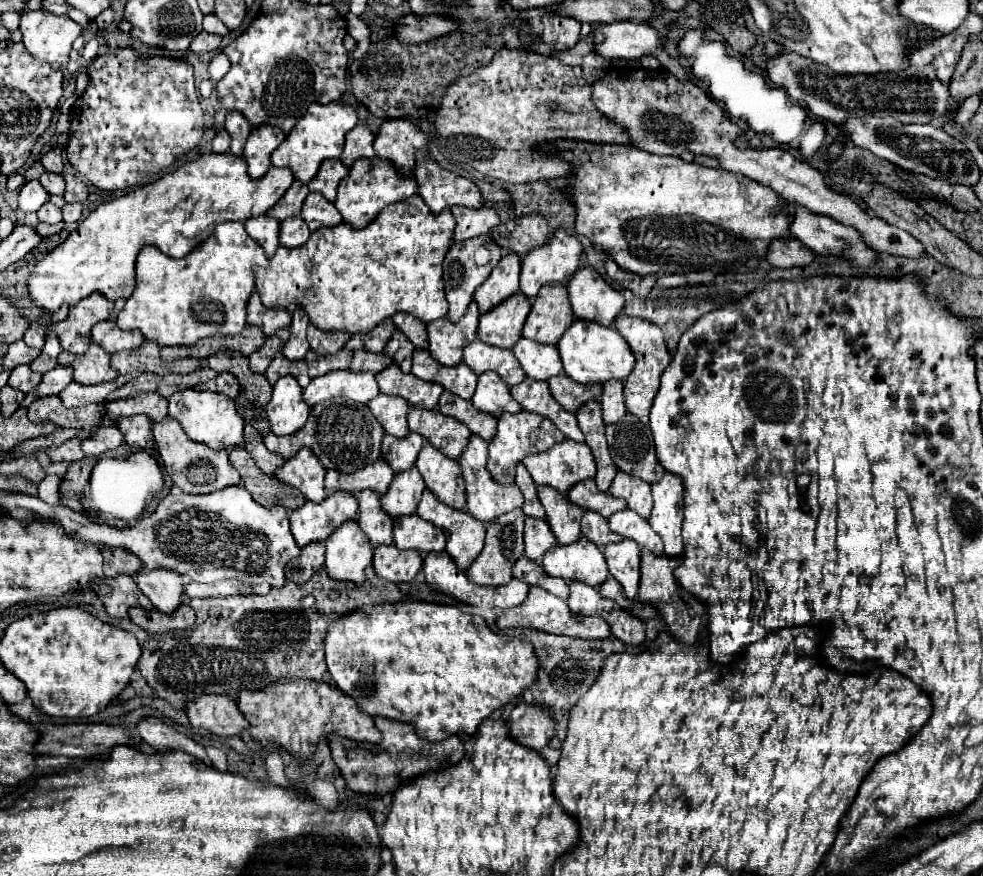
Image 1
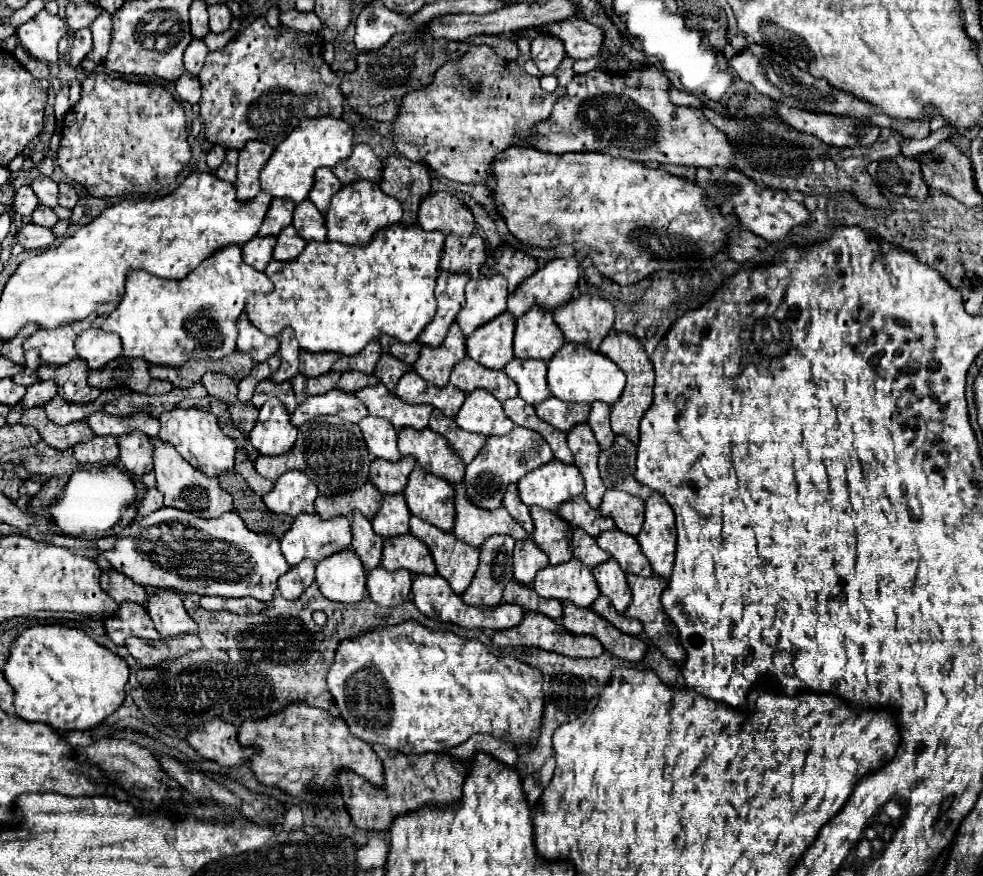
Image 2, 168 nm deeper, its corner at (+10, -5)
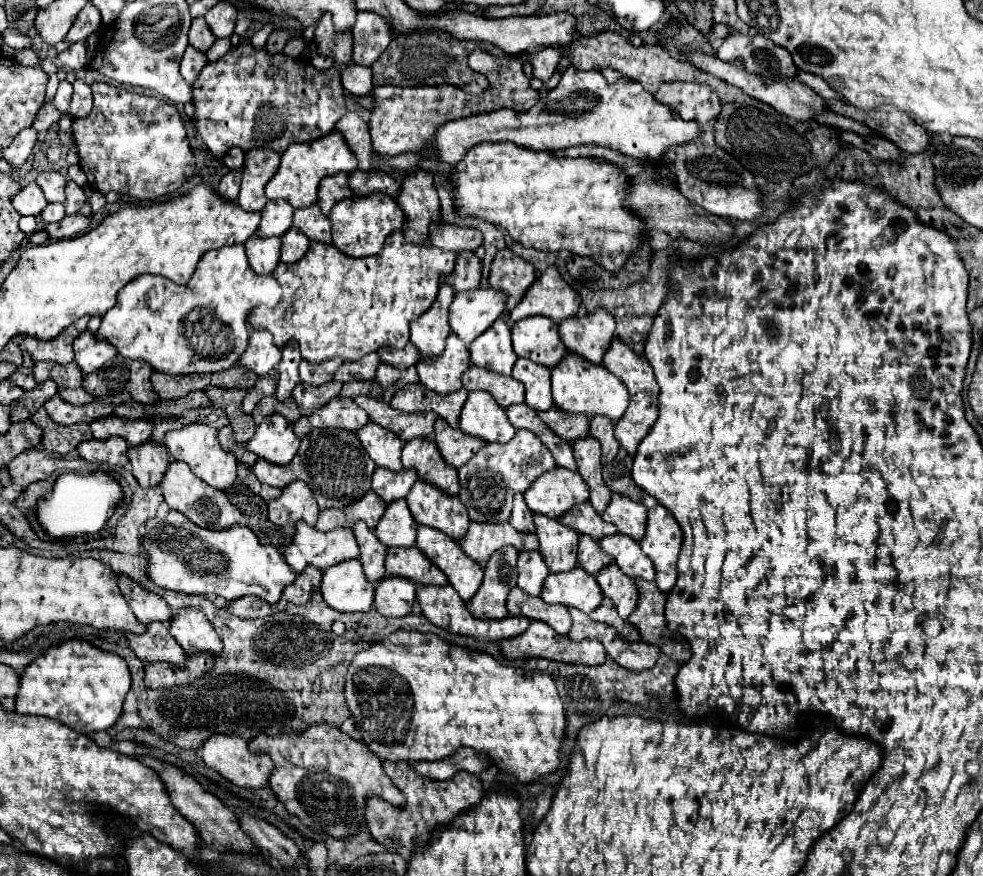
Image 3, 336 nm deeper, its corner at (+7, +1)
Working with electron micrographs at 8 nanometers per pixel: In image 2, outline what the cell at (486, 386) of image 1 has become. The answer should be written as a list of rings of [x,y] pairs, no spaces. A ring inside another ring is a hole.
[[[484,389],[472,391],[464,405],[458,411],[456,423],[460,429],[470,431],[470,433],[480,433],[480,435],[508,435],[512,431],[512,421],[502,411],[500,401],[492,397],[492,393]]]

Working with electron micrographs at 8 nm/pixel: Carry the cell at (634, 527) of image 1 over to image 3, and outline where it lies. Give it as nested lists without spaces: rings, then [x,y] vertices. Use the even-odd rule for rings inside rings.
[[[623,533],[607,535],[601,541],[601,549],[615,559],[619,569],[629,577],[643,577],[645,581],[655,579],[655,569],[651,559],[641,551],[639,543]]]

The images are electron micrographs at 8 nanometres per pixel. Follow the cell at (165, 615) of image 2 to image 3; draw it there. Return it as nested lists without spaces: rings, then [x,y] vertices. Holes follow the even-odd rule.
[[[181,607],[173,613],[169,623],[171,635],[177,639],[177,643],[185,649],[187,655],[209,651],[213,655],[219,655],[221,641],[205,617],[205,613],[197,607]]]

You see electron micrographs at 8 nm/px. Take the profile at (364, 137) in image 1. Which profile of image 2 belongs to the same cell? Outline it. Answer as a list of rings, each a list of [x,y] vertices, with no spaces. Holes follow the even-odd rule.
[[[364,143],[356,145],[352,151],[352,157],[348,157],[348,161],[344,161],[344,165],[336,165],[336,169],[332,169],[332,171],[344,185],[360,181],[360,179],[366,179],[372,183],[382,181],[382,161]]]

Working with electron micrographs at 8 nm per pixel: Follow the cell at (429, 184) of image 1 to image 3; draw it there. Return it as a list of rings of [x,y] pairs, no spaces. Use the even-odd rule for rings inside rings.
[[[437,221],[437,223],[431,223],[429,229],[431,229],[429,243],[439,249],[447,249],[447,251],[455,251],[455,253],[459,253],[463,249],[475,251],[483,243],[483,235],[475,227],[459,227],[453,223]]]

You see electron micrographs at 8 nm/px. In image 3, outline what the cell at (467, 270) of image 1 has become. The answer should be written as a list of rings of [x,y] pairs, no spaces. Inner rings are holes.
[[[441,287],[431,309],[411,323],[411,343],[421,351],[421,355],[441,355],[445,349],[445,339],[451,333],[447,323],[447,307],[455,291],[451,287]]]

